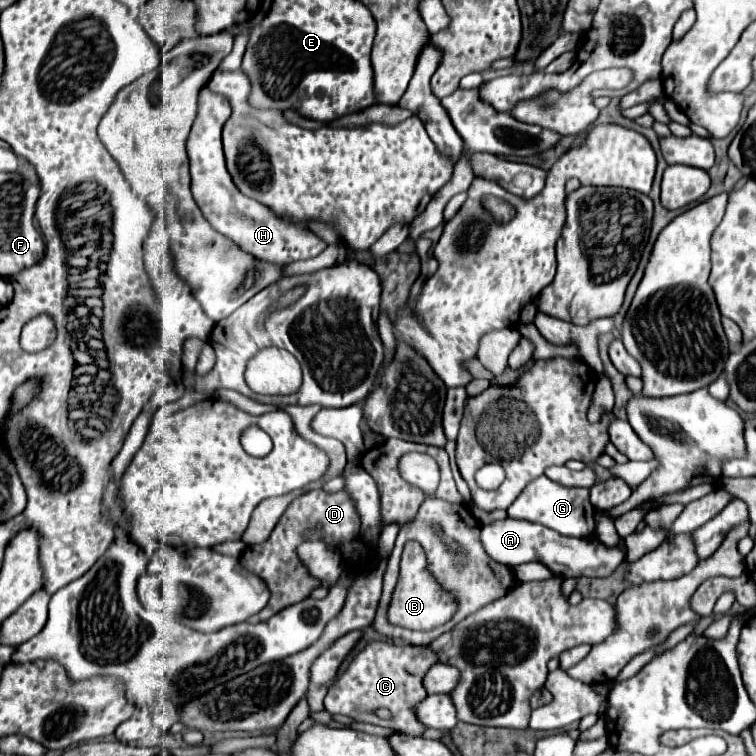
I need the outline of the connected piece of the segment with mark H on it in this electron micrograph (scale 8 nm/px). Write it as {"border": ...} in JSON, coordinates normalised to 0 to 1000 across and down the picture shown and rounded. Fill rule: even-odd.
{"border":[[[270,116],[265,122],[262,153],[257,159],[257,167],[249,183],[254,257],[267,283],[291,310],[299,310],[339,341],[352,341],[354,347],[370,347],[370,349],[418,341],[434,325],[426,315],[407,310],[407,304],[392,304],[389,299],[381,299],[376,291],[365,288],[354,275],[347,275],[344,267],[323,259],[310,246],[296,217],[294,183],[291,183],[294,167],[302,156],[304,156],[304,140],[296,132],[296,127],[280,124],[275,116]]]}

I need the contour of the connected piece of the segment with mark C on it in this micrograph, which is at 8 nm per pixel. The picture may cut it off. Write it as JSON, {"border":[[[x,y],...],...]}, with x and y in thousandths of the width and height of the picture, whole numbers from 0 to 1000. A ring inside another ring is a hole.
{"border":[[[492,847],[468,868],[458,889],[434,910],[429,937],[437,944],[455,944],[468,955],[519,963],[521,968],[540,974],[558,974],[563,963],[550,947],[550,934],[566,921],[558,899],[577,876],[579,868],[569,854],[524,854],[508,847]],[[497,937],[513,937],[519,947],[513,952],[500,950],[492,944]]]}

